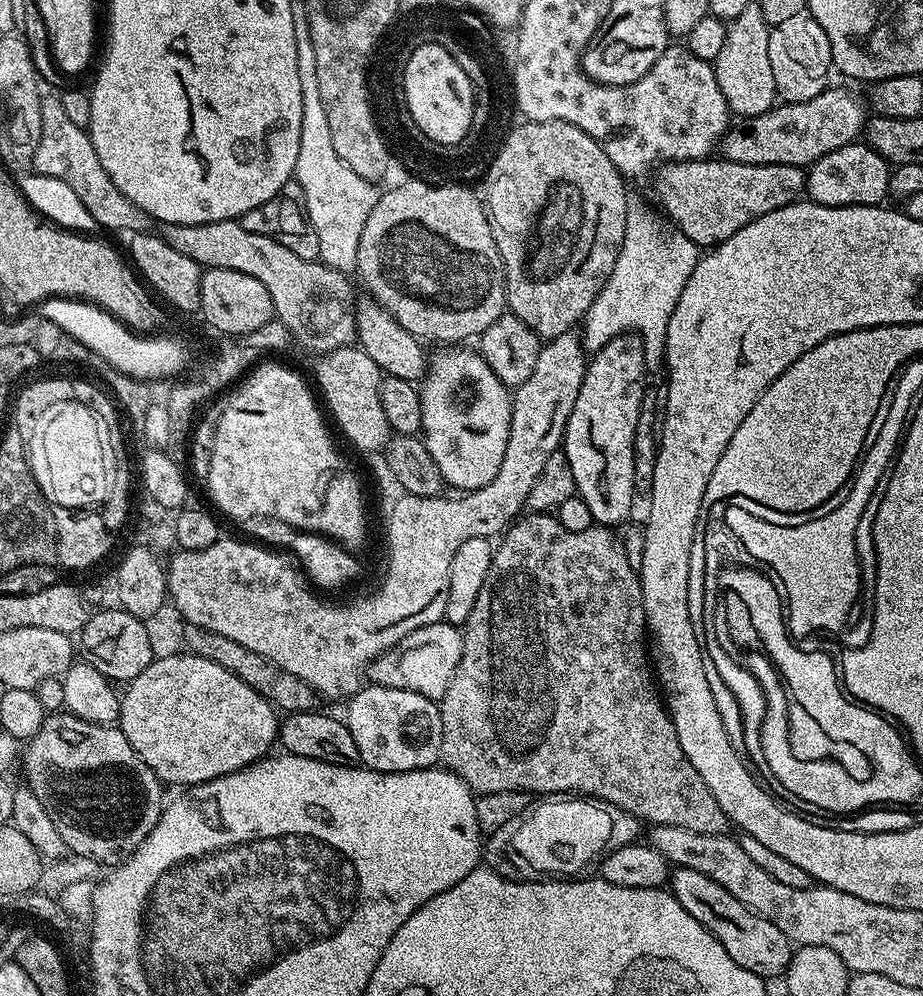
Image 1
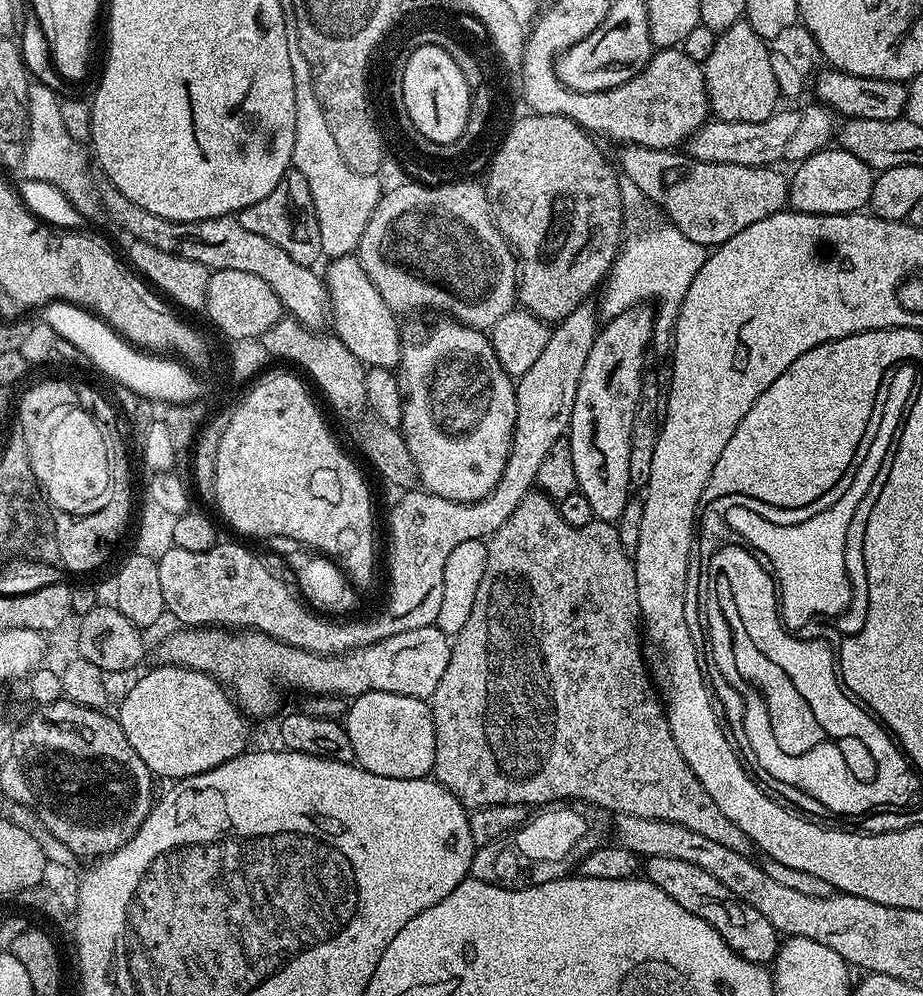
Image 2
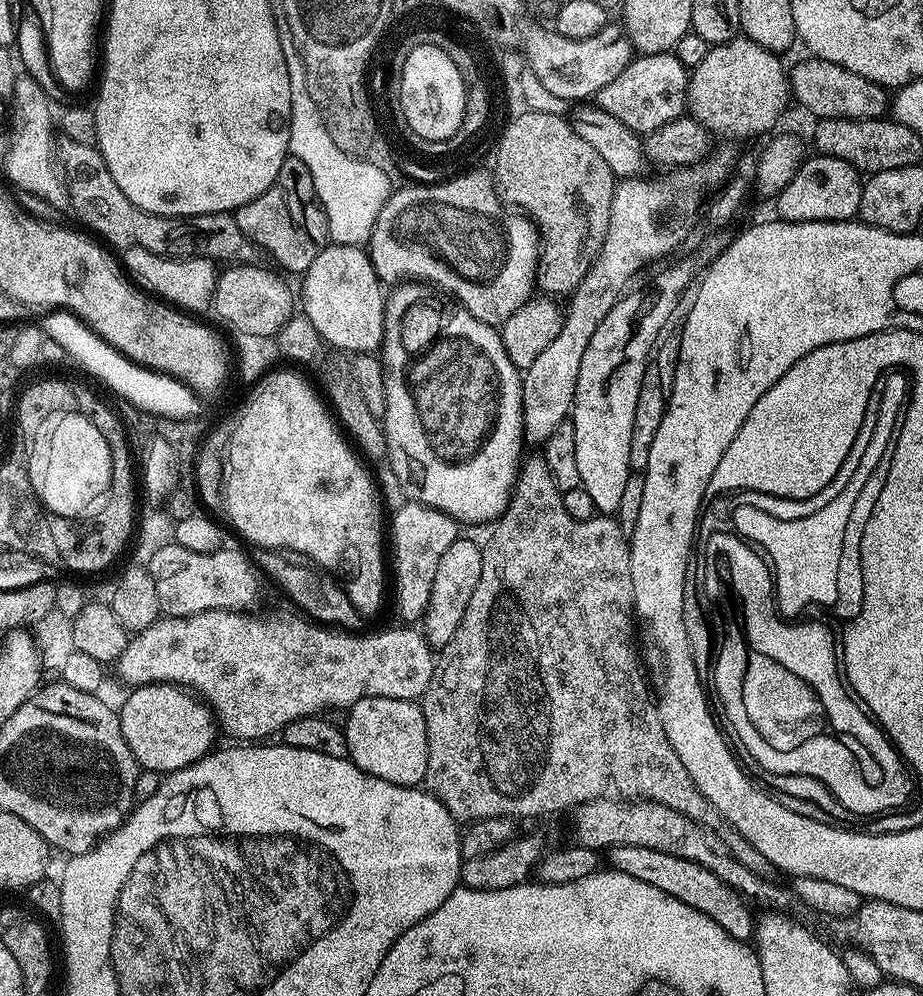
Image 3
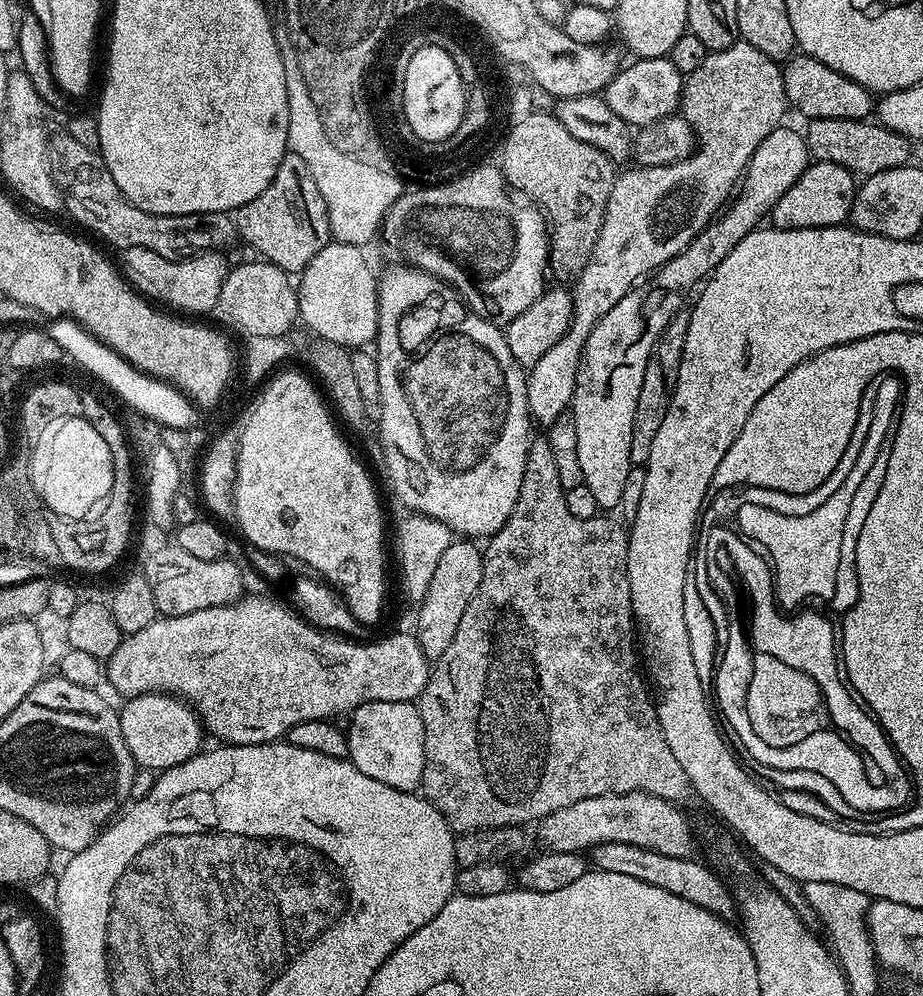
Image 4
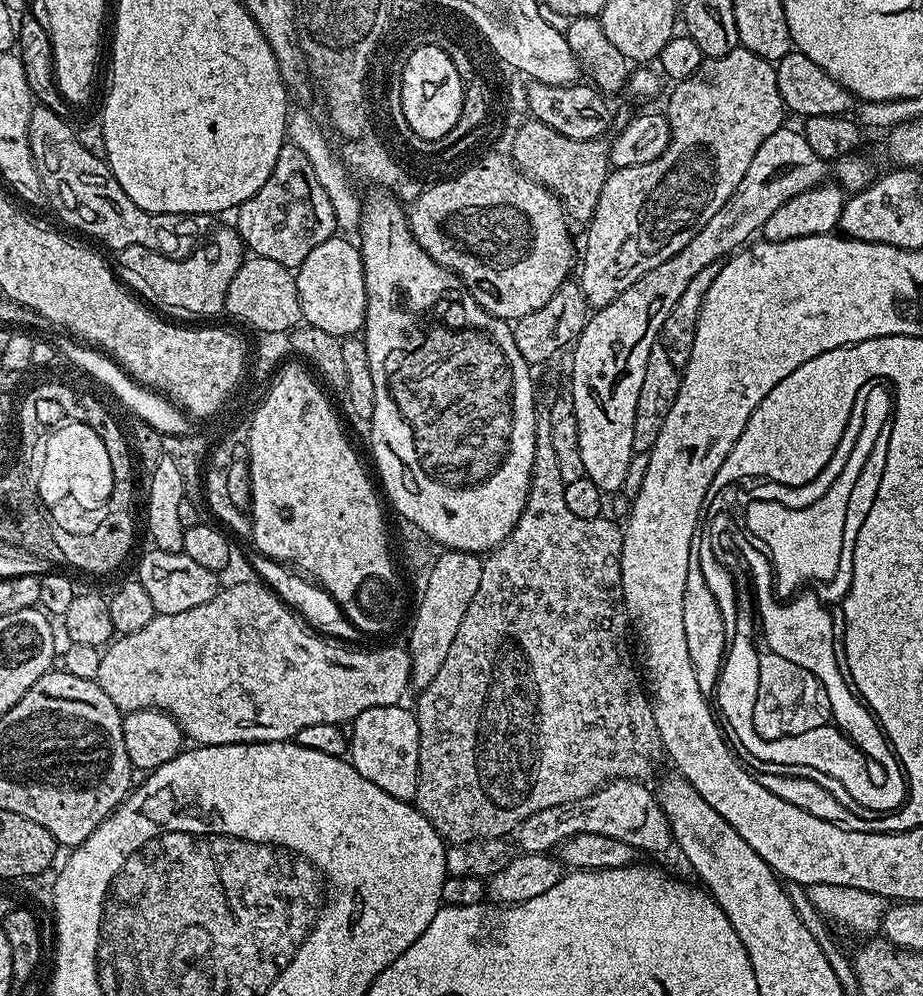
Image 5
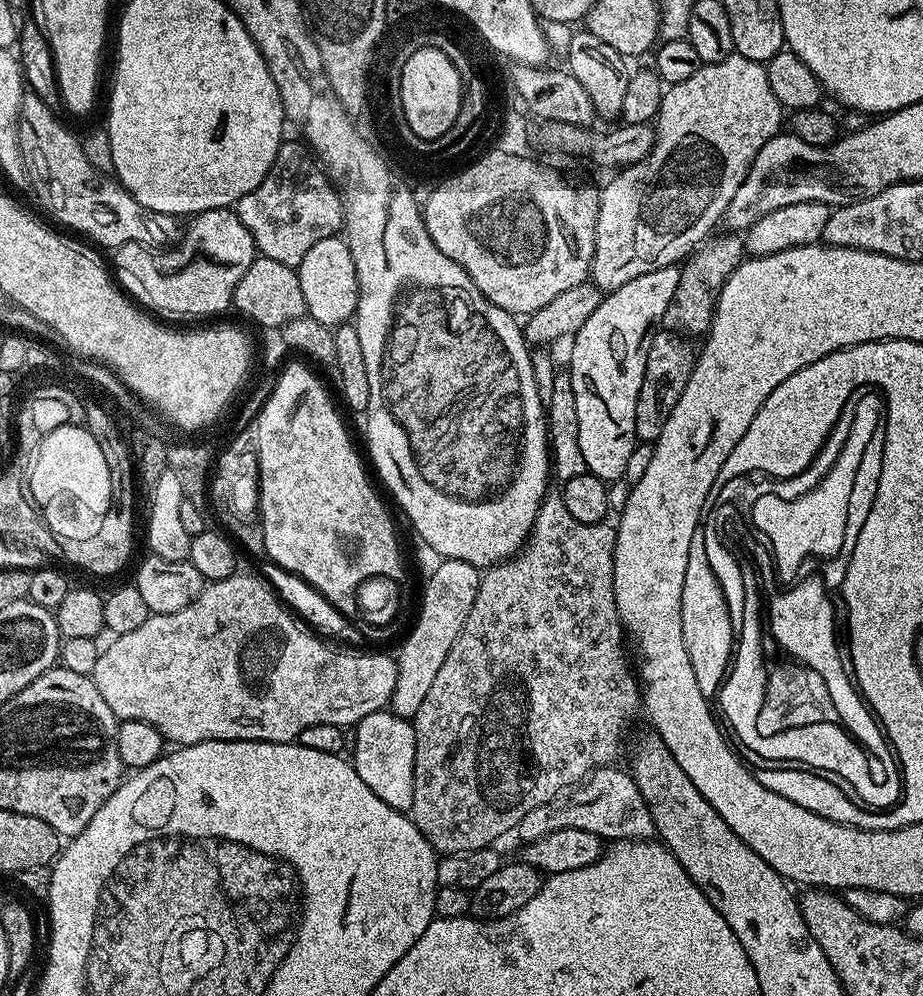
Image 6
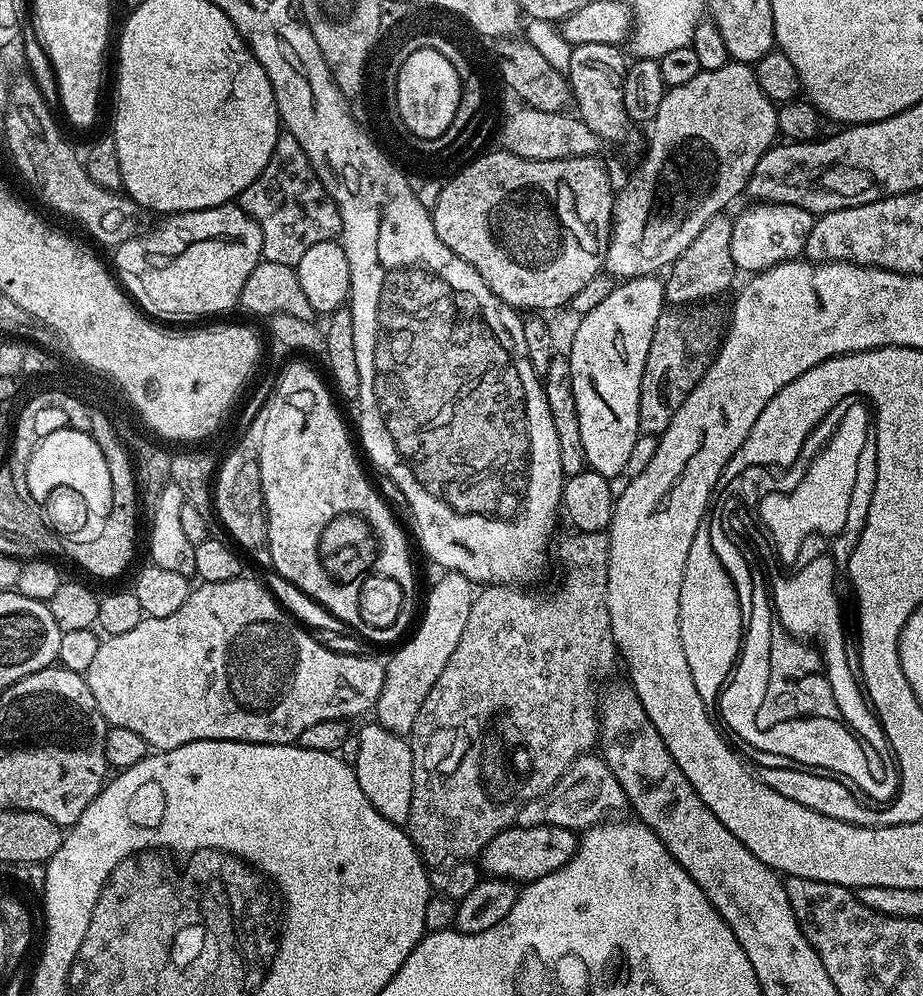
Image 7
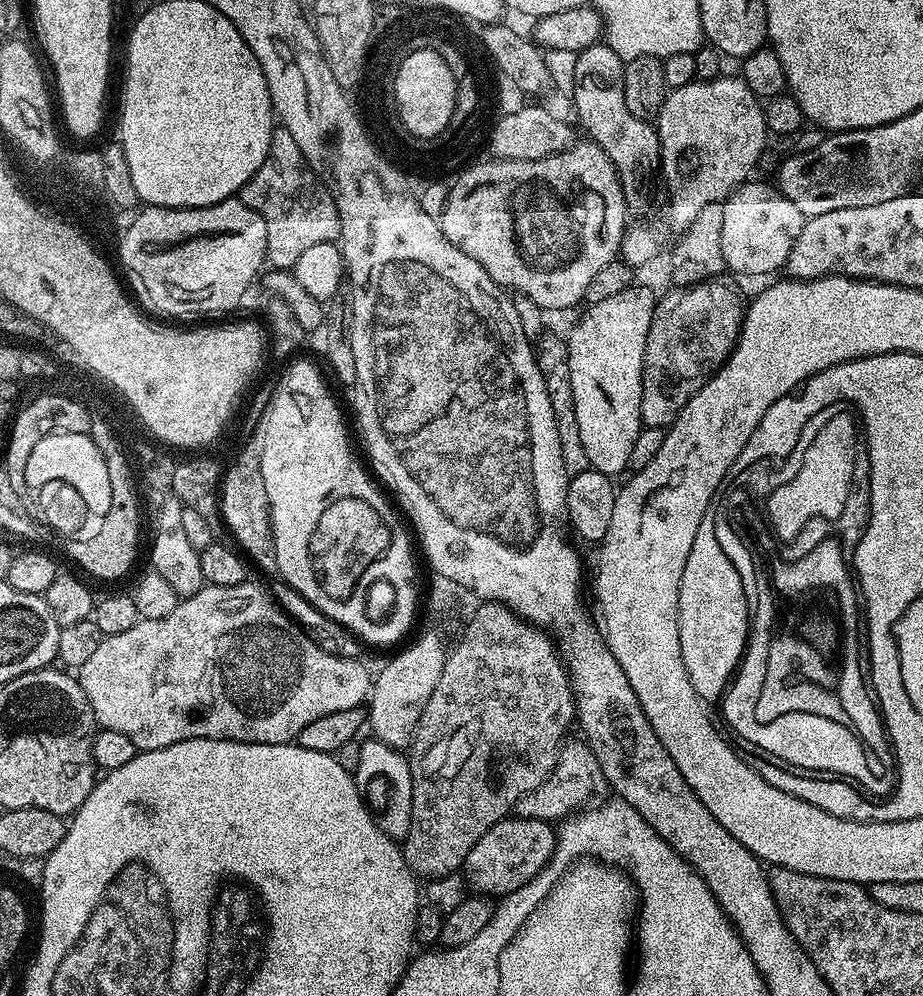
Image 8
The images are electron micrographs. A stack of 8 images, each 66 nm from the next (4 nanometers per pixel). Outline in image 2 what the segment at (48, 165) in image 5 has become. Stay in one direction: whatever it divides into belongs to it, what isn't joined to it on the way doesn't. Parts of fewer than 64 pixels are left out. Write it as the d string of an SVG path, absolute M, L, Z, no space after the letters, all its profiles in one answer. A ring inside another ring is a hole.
M111 186L99 189L98 195L103 215L108 215L122 231L129 232L132 240L150 242L150 246L166 250L166 254L193 260L212 272L246 270L246 274L258 274L258 278L262 278L262 282L267 282L270 290L278 294L281 309L287 315L293 316L308 328L317 330L323 329L329 323L332 299L328 297L323 275L319 271L316 273L315 267L294 262L294 258L290 258L286 250L274 246L274 242L261 238L259 234L253 234L251 230L245 230L235 215L182 222L150 214L150 210L142 210L142 206L130 202L130 198L126 198L117 188Z

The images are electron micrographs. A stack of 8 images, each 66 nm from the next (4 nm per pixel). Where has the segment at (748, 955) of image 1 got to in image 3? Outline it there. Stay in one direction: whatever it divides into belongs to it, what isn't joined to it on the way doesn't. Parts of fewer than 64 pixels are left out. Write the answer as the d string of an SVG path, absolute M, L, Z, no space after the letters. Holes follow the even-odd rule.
M622 846L611 849L611 867L622 874L630 874L630 878L638 878L638 882L646 882L650 886L670 894L670 898L678 898L678 902L686 902L698 914L710 918L717 929L725 936L733 936L735 940L745 942L753 939L757 921L752 920L749 901L739 896L722 878L714 878L706 866L698 866L698 862L686 858L674 858L674 854L662 854L662 850L650 850L650 846Z

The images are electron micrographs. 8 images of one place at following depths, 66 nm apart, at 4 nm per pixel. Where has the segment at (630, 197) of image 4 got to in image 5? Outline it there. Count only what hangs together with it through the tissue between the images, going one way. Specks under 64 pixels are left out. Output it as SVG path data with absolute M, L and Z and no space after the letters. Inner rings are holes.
M745 48L730 50L730 54L726 54L722 58L705 59L704 64L698 66L698 70L694 70L694 74L690 74L690 78L679 81L673 88L676 89L669 94L668 108L666 107L668 125L672 128L668 149L658 158L654 158L654 162L609 171L606 182L602 186L602 194L598 194L598 206L594 210L591 220L587 221L588 237L584 240L584 252L582 248L582 259L578 264L578 276L580 272L578 283L589 309L595 310L614 302L614 298L618 298L618 294L622 294L622 290L634 286L634 282L638 282L638 278L642 278L642 274L654 270L654 266L662 266L662 262L674 258L674 254L681 252L686 246L686 242L694 239L698 230L702 230L702 226L706 226L706 222L710 222L710 218L714 218L714 214L718 214L718 210L722 210L726 198L730 198L730 194L734 194L734 190L738 190L746 170L750 170L750 161L754 159L754 154L758 154L758 146L762 146L762 142L766 142L766 138L770 138L770 134L785 127L786 109L782 102L782 94L778 94L778 78L773 61L762 58Z

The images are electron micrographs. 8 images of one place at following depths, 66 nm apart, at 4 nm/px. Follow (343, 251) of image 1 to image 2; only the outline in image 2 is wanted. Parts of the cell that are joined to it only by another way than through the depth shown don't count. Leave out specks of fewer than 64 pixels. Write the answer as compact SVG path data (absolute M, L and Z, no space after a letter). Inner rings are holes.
M288 6L284 9L286 18L286 46L290 49L290 70L294 74L294 154L292 167L299 170L302 178L310 186L310 198L314 198L314 210L318 218L318 230L322 233L322 250L324 256L350 256L359 249L362 230L374 214L382 195L379 175L358 174L346 166L346 158L338 151L334 134L326 125L320 105L316 104L314 78L310 74L310 62L302 54L302 42L298 39L298 22L294 10Z

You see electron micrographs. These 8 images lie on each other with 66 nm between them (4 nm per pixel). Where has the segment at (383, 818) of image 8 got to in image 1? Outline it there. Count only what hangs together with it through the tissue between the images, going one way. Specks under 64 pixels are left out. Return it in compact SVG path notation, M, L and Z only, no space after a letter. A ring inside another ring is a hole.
M369 683L348 697L346 707L348 713L343 713L342 719L348 725L350 734L354 734L354 743L358 745L360 764L363 767L373 768L376 772L409 772L441 763L442 714L437 701L410 690L394 690L390 686Z

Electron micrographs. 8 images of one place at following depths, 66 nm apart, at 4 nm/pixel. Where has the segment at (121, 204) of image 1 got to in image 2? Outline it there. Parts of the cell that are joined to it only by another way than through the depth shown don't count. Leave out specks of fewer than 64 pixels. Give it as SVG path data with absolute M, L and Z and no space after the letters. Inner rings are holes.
M39 82L29 83L28 86L28 134L24 141L24 157L22 158L22 162L20 163L20 168L22 169L22 176L25 180L37 180L38 182L50 182L50 186L58 186L58 190L62 190L62 194L66 194L66 198L70 198L70 202L72 205L76 207L78 211L82 213L85 221L91 222L92 219L97 215L98 217L102 212L102 205L100 202L99 195L94 191L92 192L92 176L88 173L88 160L90 164L90 156L87 151L83 152L81 141L75 140L74 138L70 138L70 134L66 131L66 126L62 126L62 110L60 109L61 97L54 91L50 86L46 86L45 84L41 84Z

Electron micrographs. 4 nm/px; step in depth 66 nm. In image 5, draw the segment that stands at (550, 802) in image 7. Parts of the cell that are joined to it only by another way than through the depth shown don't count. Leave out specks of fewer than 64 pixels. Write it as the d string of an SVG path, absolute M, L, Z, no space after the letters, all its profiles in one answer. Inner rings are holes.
M613 780L612 783L599 788L594 794L586 798L578 798L574 802L566 802L558 806L546 806L546 810L538 810L538 814L530 814L520 823L520 827L514 833L515 843L521 853L547 852L559 849L563 840L569 840L578 834L606 834L610 838L622 838L630 846L634 846L637 853L664 852L673 847L672 827L662 810L662 806L656 801L656 792L648 789L647 783L639 780Z

